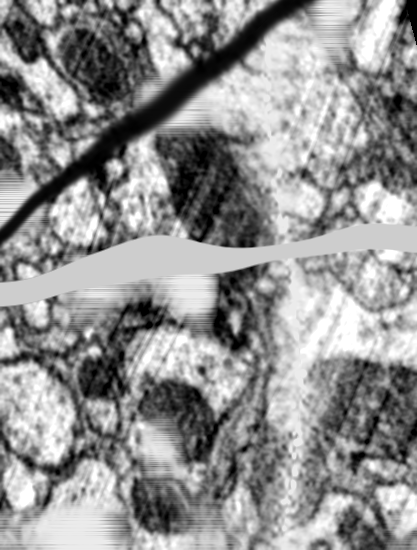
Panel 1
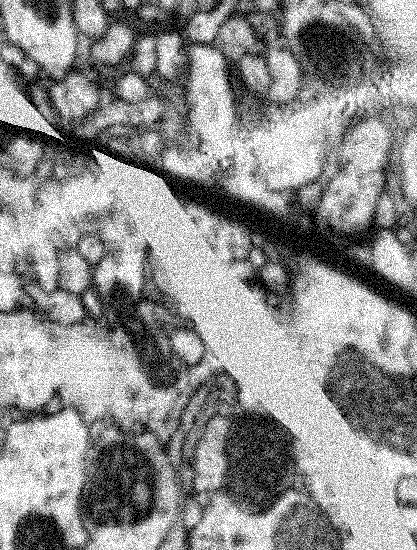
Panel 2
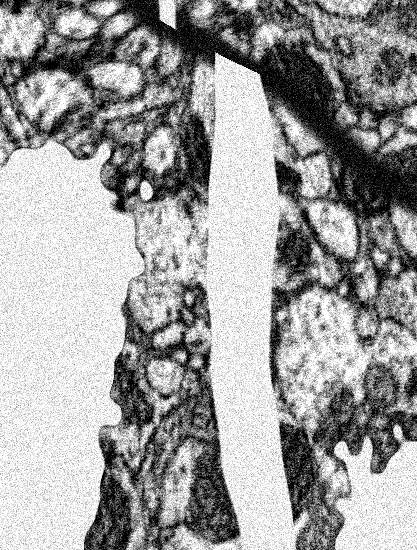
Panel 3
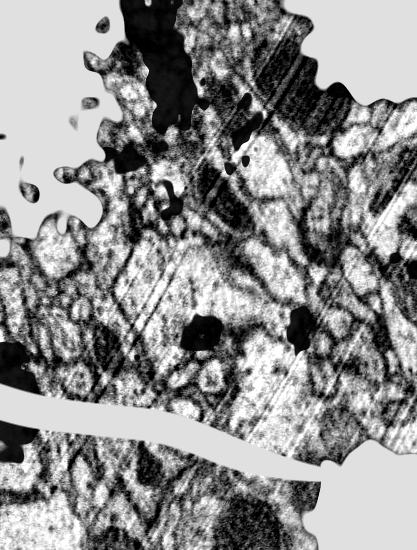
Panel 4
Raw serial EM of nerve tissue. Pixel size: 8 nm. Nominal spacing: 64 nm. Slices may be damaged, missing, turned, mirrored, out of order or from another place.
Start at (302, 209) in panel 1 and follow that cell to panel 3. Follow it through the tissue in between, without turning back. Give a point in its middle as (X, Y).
(336, 226)

